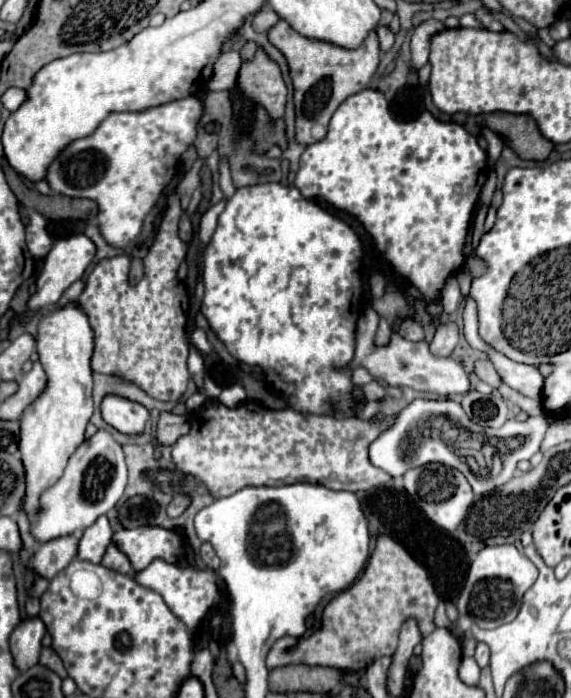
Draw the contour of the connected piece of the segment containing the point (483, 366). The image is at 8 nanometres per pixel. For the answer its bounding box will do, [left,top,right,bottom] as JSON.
[475,361,503,389]

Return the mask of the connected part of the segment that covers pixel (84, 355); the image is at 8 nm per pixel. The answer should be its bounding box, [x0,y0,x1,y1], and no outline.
[19,303,93,517]

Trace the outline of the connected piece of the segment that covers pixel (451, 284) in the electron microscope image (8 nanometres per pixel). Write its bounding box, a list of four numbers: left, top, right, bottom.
[443,277,461,313]

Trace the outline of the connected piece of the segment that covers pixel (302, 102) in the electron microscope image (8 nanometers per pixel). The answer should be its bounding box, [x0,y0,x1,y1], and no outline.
[269,21,379,145]

